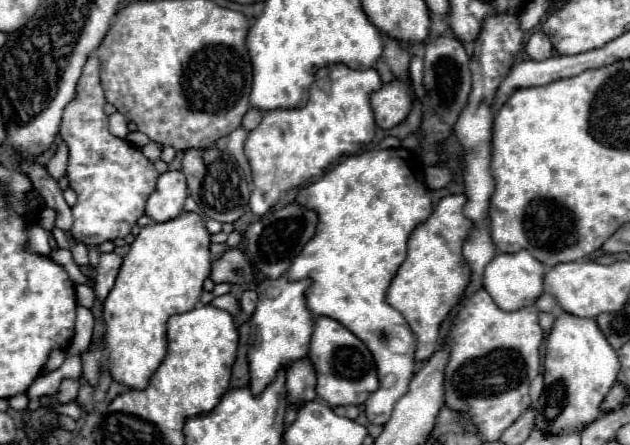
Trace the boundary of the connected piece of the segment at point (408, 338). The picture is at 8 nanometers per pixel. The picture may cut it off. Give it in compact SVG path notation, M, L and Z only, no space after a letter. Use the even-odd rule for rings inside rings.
M404 147L386 149L386 151L374 149L360 155L350 155L348 159L340 161L322 179L302 187L296 199L292 201L294 205L316 211L318 227L316 227L316 235L306 243L304 251L300 251L300 255L292 261L290 269L286 271L286 279L288 281L310 279L312 283L308 285L304 297L312 315L314 317L324 315L324 317L336 319L338 323L348 327L348 331L352 331L370 349L376 361L378 379L380 379L378 391L374 391L364 403L366 417L372 425L386 425L396 401L408 393L408 385L414 379L414 365L416 365L414 335L410 333L402 313L396 311L386 301L386 291L398 267L406 259L408 239L412 231L420 223L424 223L432 213L432 201L430 201L428 187L424 185L422 171L424 167L418 155L414 155Z

